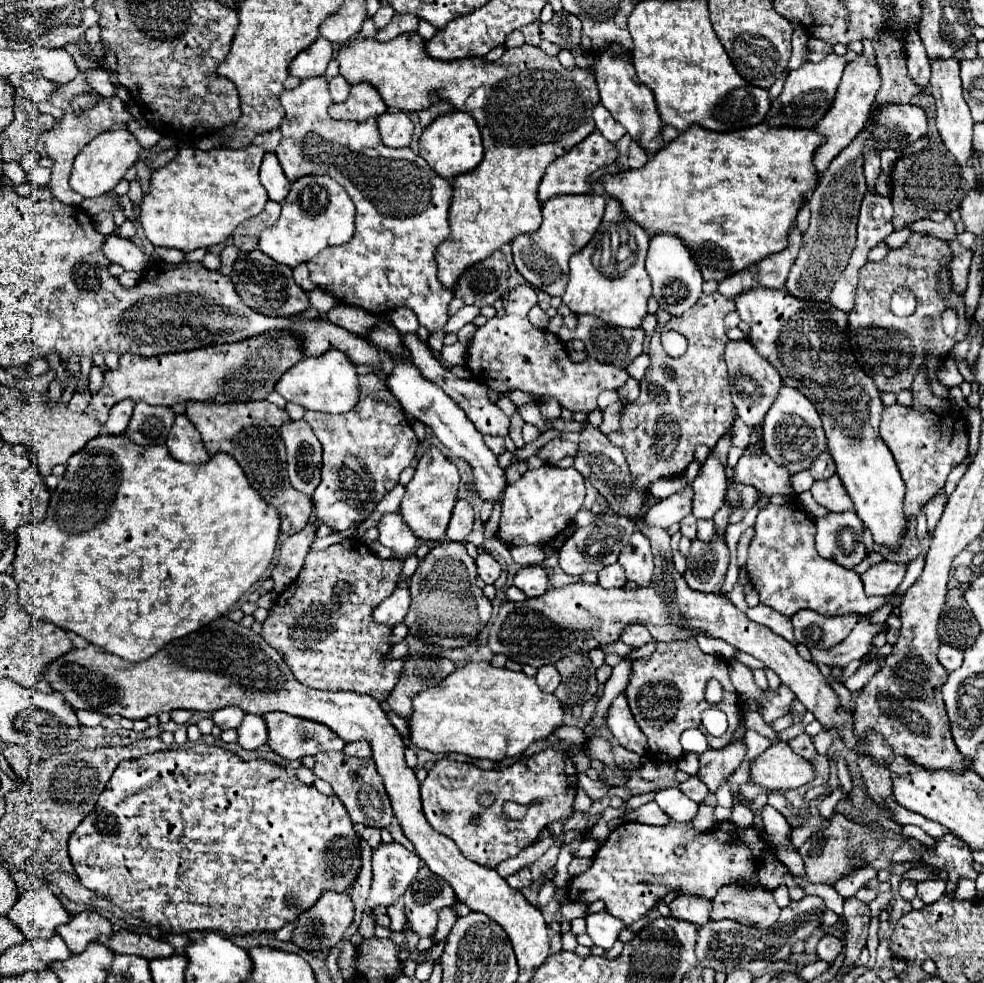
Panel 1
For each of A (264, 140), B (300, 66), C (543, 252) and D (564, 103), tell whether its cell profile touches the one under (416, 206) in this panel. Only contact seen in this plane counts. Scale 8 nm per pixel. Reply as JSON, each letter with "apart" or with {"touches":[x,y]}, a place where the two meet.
{"A":{"touches":[280,139]},"B":{"touches":[312,77]},"C":"apart","D":{"touches":[444,239]}}

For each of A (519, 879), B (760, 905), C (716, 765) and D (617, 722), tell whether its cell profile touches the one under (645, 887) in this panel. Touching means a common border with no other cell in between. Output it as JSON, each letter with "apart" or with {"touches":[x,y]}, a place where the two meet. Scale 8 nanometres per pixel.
{"A":"apart","B":{"touches":[735,884]},"C":"apart","D":"apart"}

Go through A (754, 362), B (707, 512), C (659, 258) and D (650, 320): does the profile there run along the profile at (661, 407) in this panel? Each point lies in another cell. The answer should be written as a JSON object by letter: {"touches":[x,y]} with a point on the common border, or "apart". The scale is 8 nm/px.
{"A":{"touches":[729,387]},"B":{"touches":[719,438]},"C":{"touches":[690,308]},"D":{"touches":[650,339]}}

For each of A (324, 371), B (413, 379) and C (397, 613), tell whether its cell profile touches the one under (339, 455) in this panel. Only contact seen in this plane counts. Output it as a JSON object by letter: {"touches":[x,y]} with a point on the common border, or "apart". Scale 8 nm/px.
{"A":{"touches":[345,411]},"B":{"touches":[394,397]},"C":"apart"}

